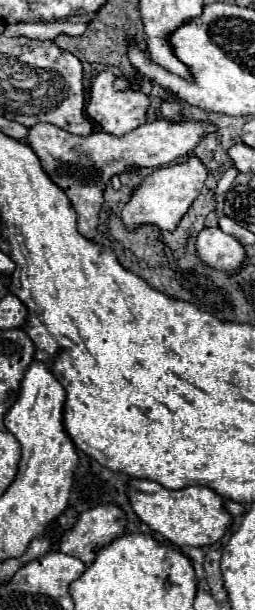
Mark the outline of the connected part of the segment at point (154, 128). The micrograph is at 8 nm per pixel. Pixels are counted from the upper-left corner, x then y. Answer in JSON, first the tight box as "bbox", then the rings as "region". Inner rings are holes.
{"bbox":[28,119,218,239],"region":[[[156,119],[154,123],[144,123],[136,131],[130,131],[122,137],[114,137],[110,133],[92,133],[88,137],[78,137],[72,133],[66,133],[54,125],[38,123],[30,129],[28,143],[38,155],[44,171],[50,175],[50,179],[64,189],[68,199],[72,201],[76,213],[78,213],[78,231],[94,239],[96,227],[98,227],[98,211],[102,205],[102,191],[106,183],[112,179],[112,175],[122,173],[128,165],[140,165],[140,167],[160,167],[166,165],[182,155],[188,155],[196,149],[196,145],[208,135],[216,133],[218,127],[210,121],[196,121],[196,119],[180,119],[180,121],[168,121],[168,119]]]}

